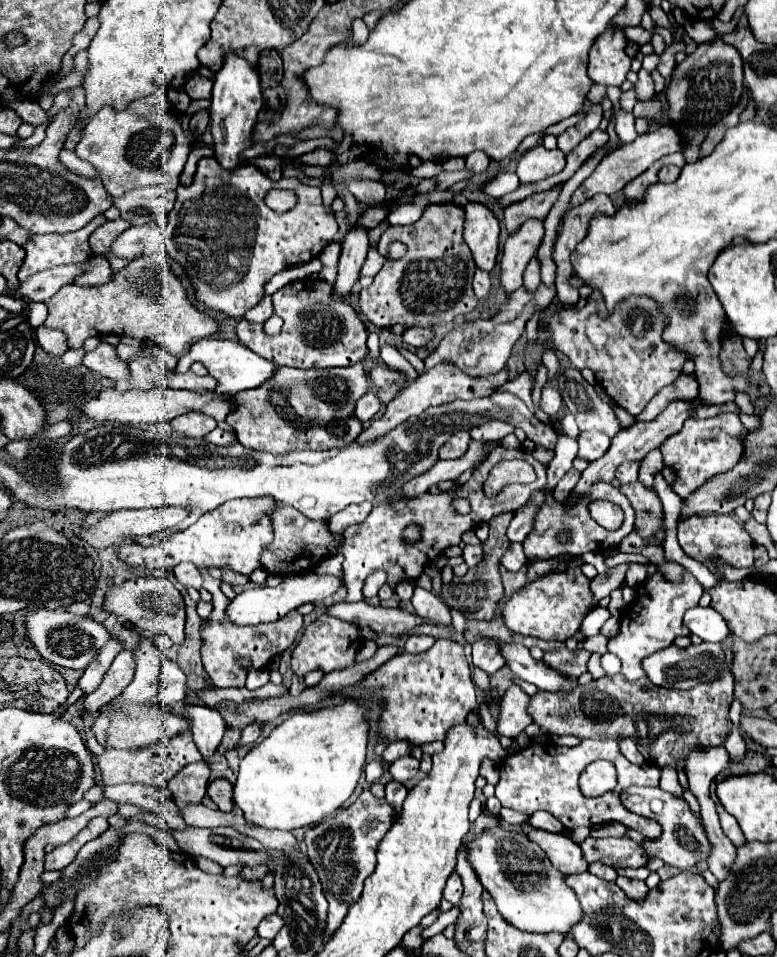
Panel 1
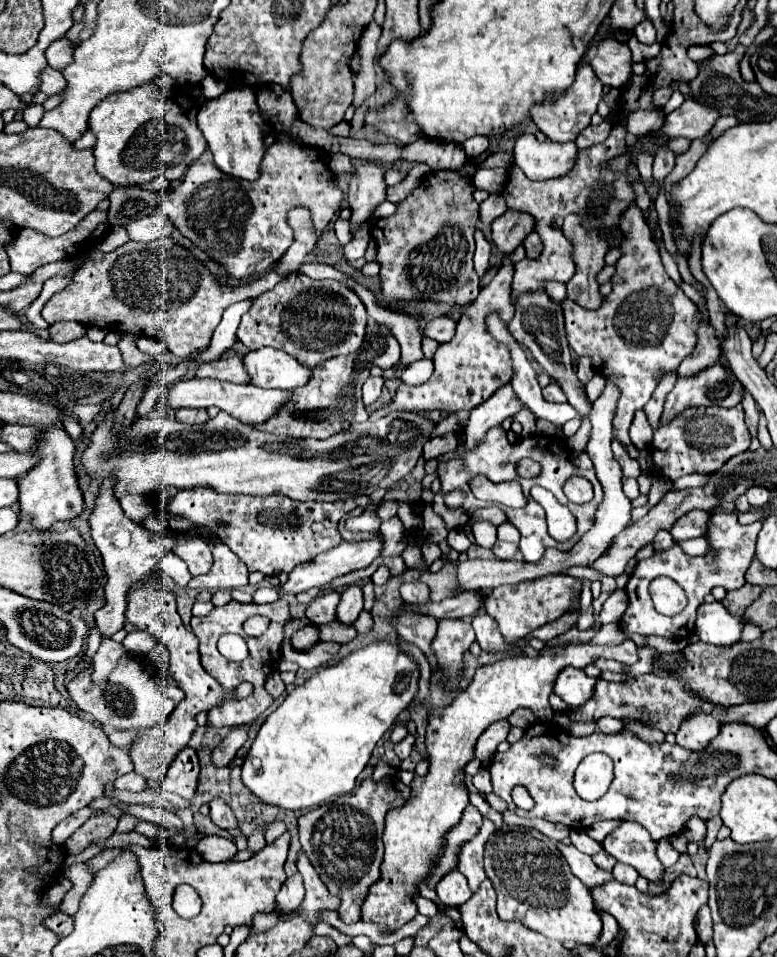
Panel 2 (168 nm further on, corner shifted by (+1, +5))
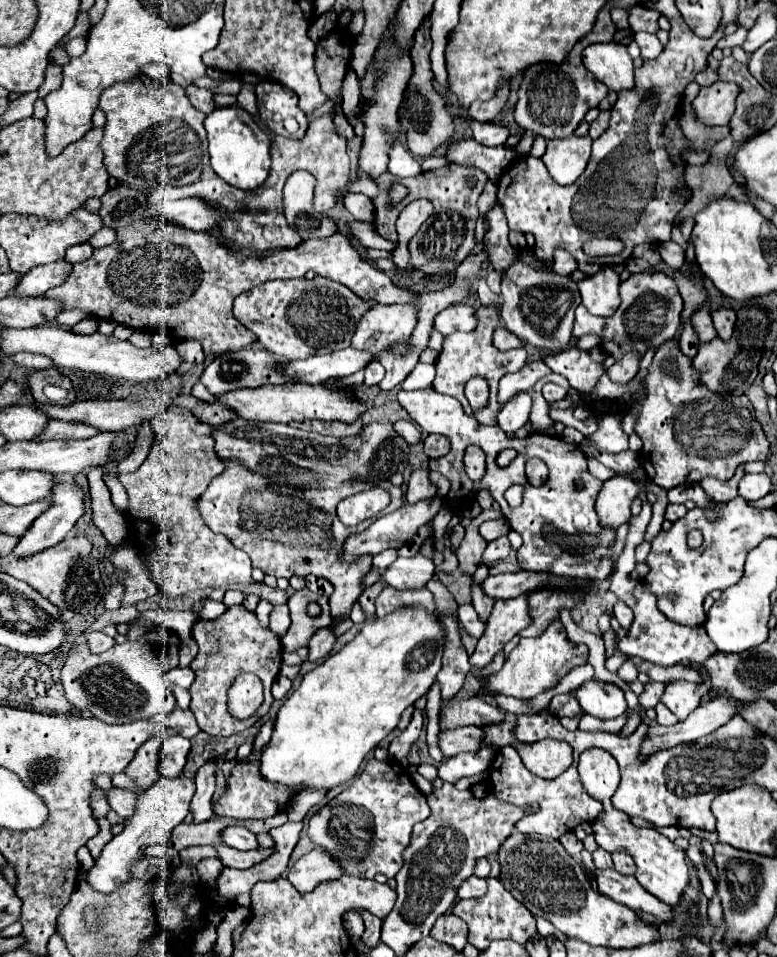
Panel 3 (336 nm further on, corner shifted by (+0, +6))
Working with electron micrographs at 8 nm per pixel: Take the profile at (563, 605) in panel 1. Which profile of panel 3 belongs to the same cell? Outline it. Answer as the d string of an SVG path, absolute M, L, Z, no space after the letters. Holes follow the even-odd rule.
M528 595L516 599L498 599L488 619L484 635L478 639L476 651L470 657L472 667L486 667L492 659L502 653L504 645L530 625L528 617Z

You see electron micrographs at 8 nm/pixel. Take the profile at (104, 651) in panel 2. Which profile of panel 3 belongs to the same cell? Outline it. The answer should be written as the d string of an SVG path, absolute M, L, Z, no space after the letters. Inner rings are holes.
M86 631L84 639L86 639L86 643L88 643L88 647L90 647L92 653L102 653L102 651L110 649L116 643L112 637L104 635L102 631Z

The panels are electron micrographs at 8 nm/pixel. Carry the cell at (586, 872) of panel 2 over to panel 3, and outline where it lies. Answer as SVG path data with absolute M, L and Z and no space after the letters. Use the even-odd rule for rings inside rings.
M582 851L582 863L596 873L596 883L598 883L600 893L612 897L614 901L618 901L634 911L650 913L652 917L656 917L662 923L674 919L672 907L668 907L666 903L662 903L660 899L656 899L648 891L644 891L644 887L636 881L636 877L620 875L614 869L596 871L596 867L592 867L594 863L592 863L592 855L588 851Z

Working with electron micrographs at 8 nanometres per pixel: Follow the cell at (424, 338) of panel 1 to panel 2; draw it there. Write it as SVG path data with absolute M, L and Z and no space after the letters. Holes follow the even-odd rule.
M441 316L441 318L433 318L433 320L429 320L427 324L425 324L425 328L423 328L423 336L427 336L427 338L433 338L433 340L437 340L437 342L447 342L447 340L451 340L453 338L453 334L455 334L455 322L449 318L449 316Z

